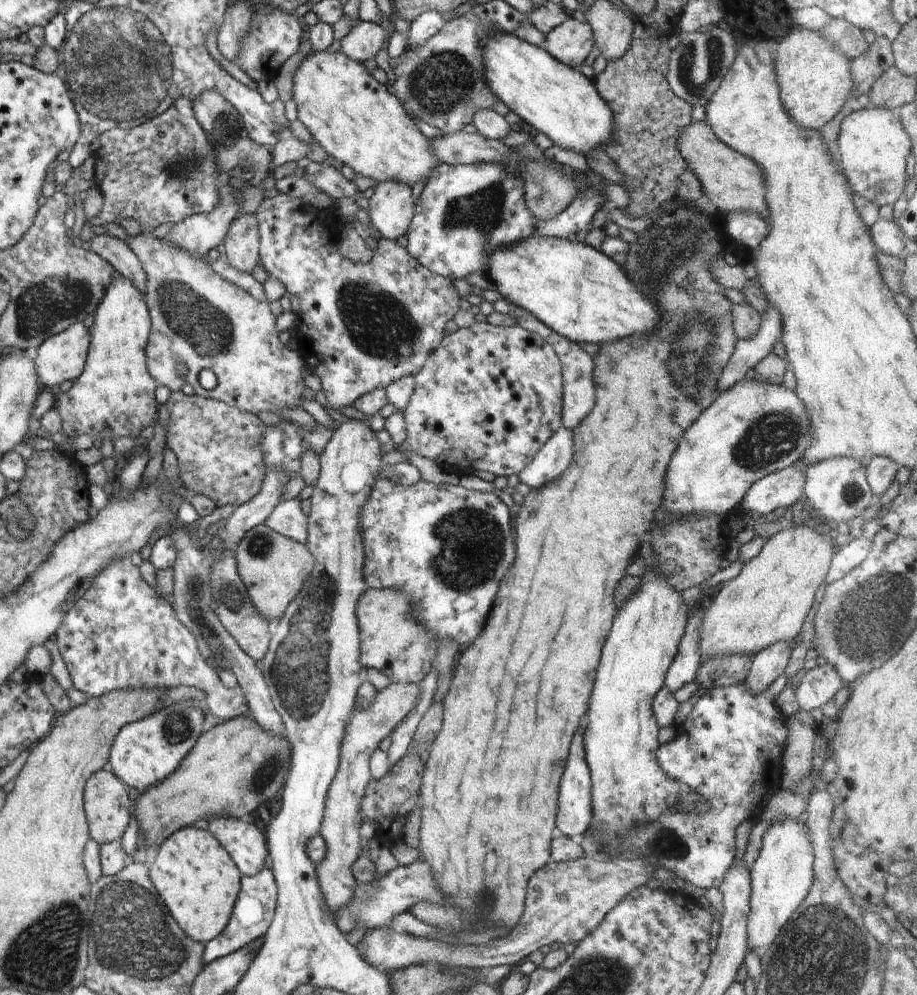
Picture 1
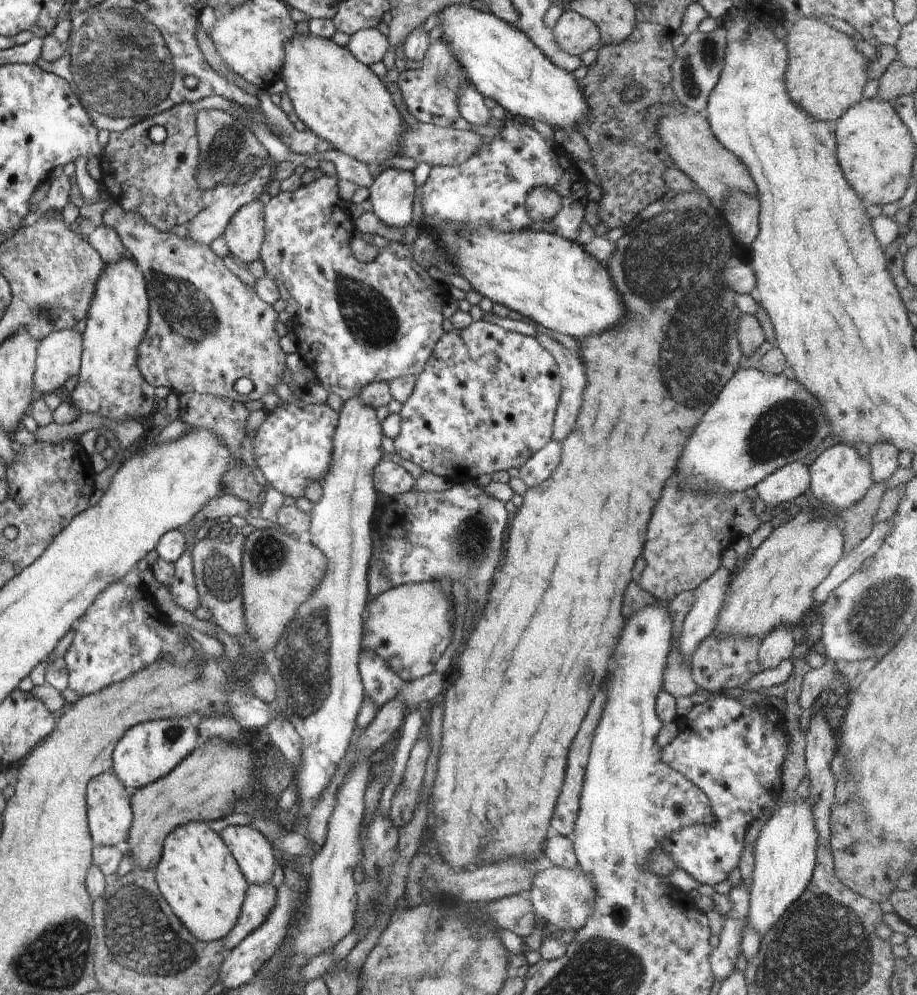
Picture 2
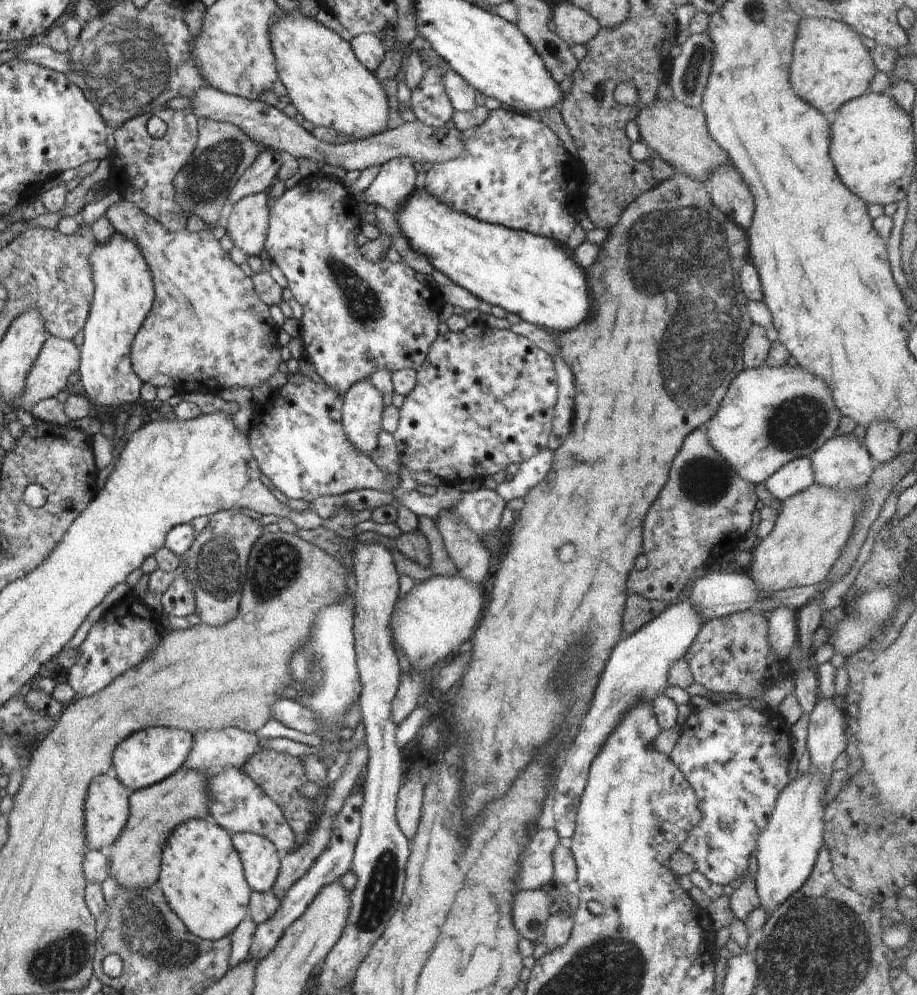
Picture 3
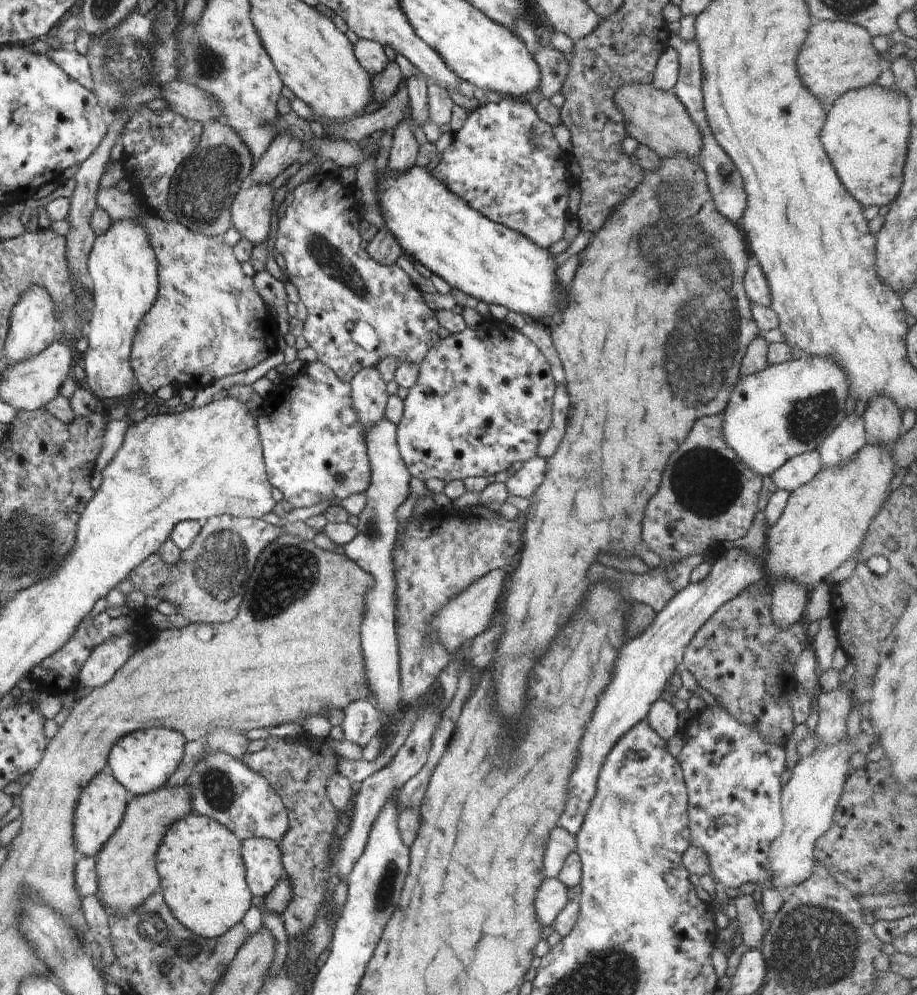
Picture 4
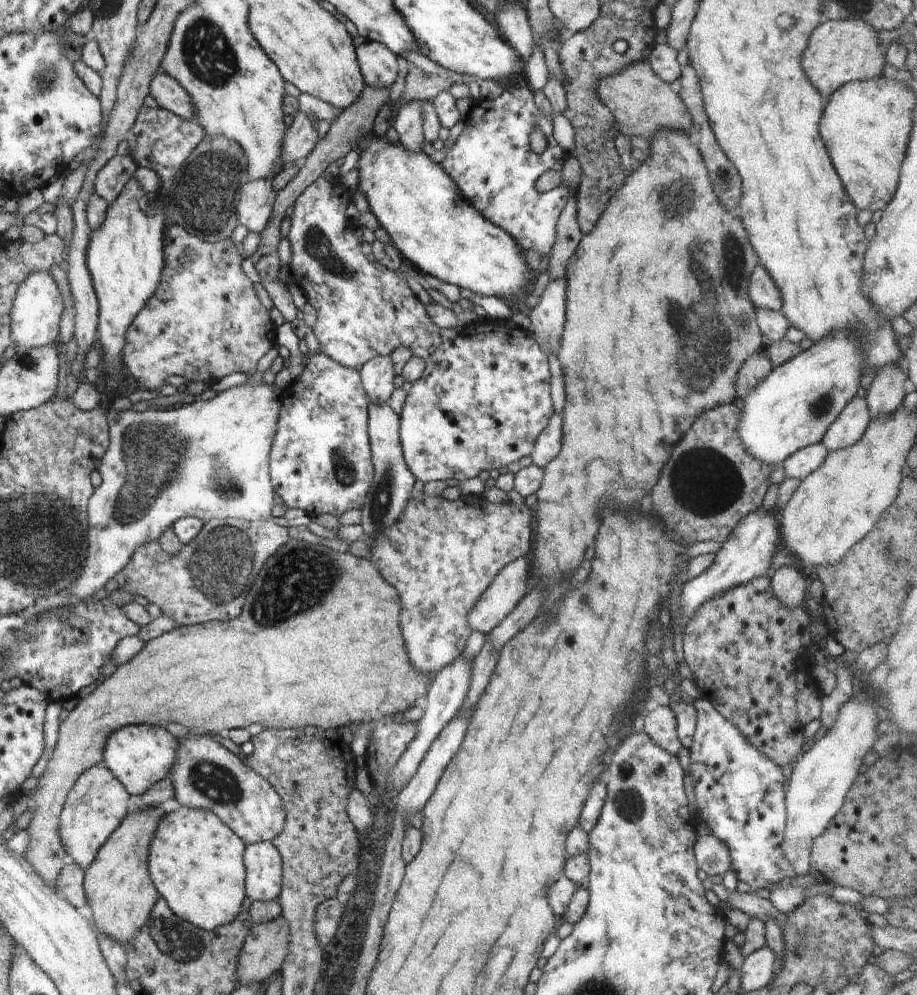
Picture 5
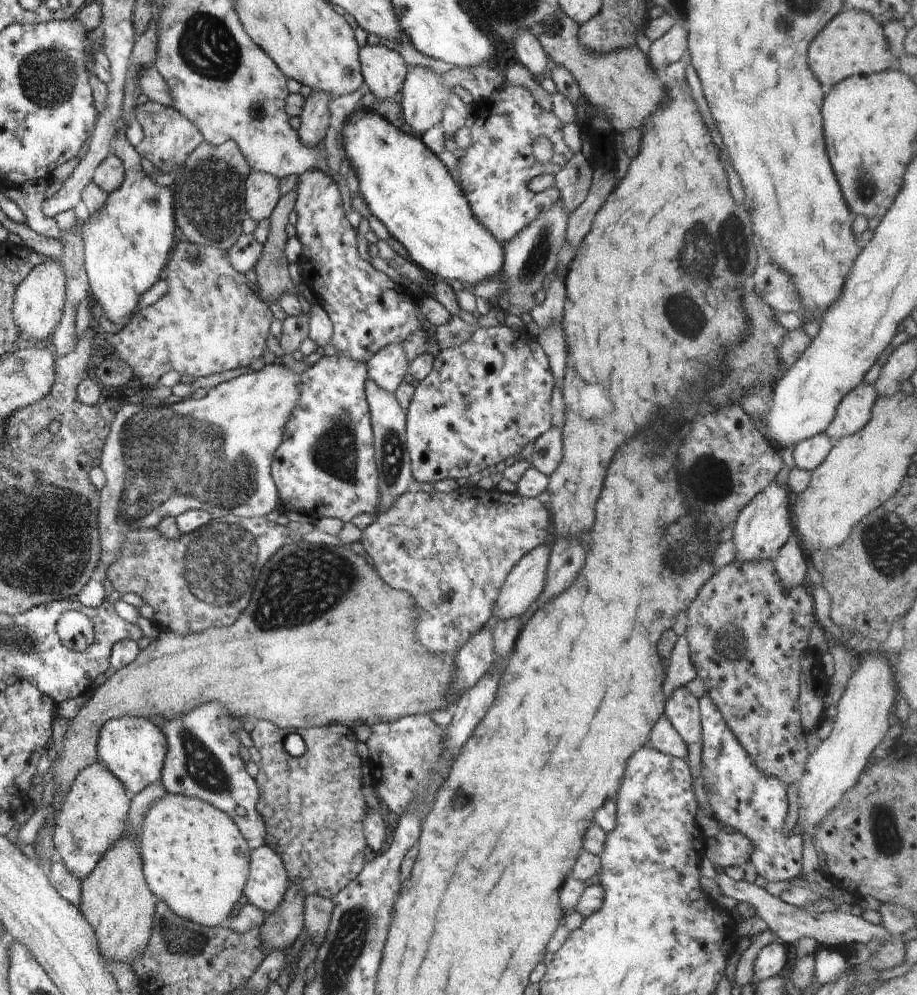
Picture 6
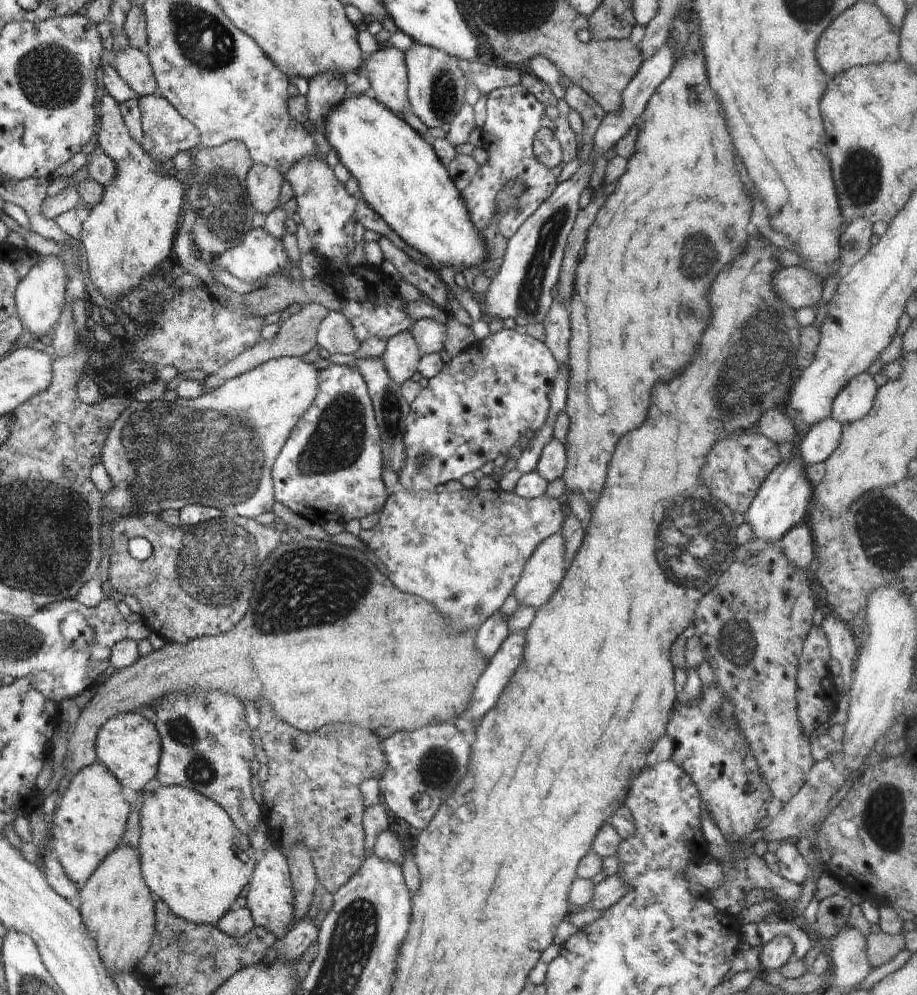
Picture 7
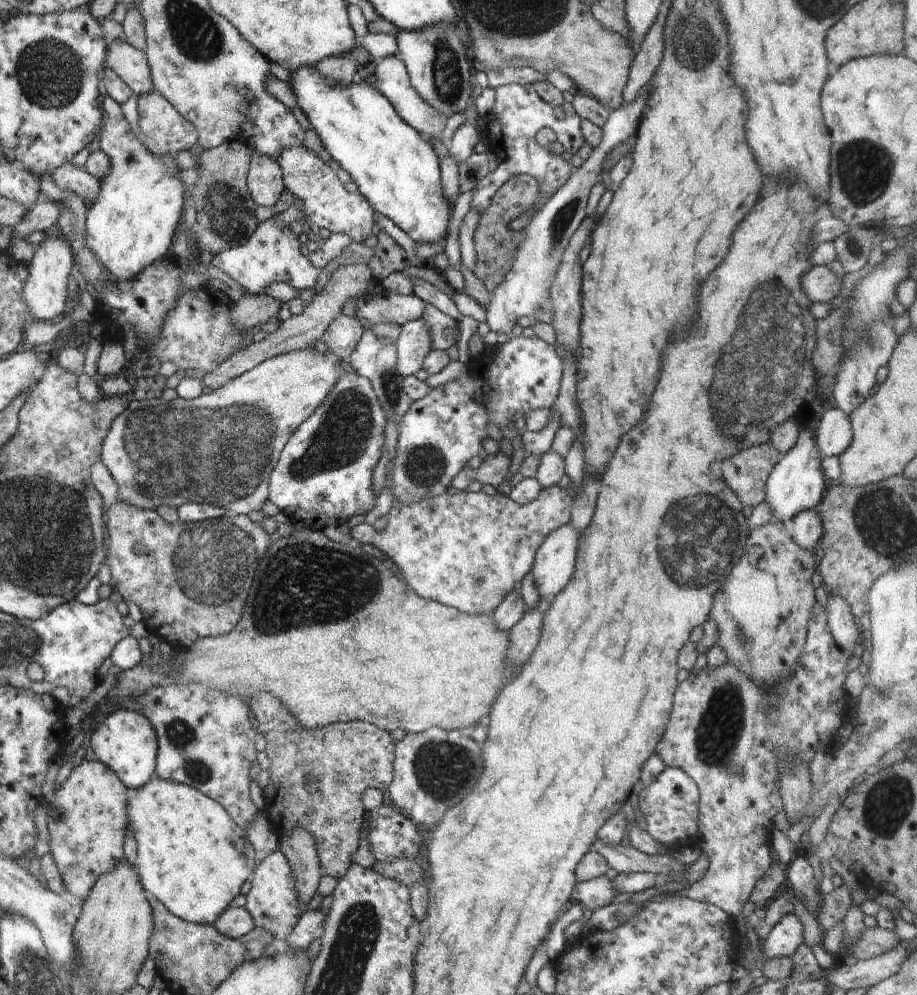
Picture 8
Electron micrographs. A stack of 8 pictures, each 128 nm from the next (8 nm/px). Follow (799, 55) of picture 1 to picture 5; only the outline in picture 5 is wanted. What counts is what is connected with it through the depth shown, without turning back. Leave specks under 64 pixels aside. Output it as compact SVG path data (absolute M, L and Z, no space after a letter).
M862 19L826 20L810 34L806 52L802 56L802 70L806 72L806 78L812 80L812 86L816 86L822 98L827 101L847 82L867 81L882 75L887 63L886 49L872 25Z

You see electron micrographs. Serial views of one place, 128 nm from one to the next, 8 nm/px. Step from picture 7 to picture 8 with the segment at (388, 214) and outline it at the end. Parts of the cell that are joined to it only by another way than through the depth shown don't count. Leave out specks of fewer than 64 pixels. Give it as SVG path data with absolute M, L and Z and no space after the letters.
M302 67L291 74L290 82L296 95L297 105L306 113L312 128L336 160L350 174L358 191L378 213L392 219L414 242L434 244L447 236L447 224L452 215L452 206L443 196L438 157L433 148L406 124L390 101L376 87L366 81L350 81L346 84L331 83L323 79L315 67Z

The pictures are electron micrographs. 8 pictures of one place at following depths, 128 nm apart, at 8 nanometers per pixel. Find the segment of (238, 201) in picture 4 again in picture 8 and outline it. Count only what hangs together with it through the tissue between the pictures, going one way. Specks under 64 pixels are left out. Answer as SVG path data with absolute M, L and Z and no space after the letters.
M254 152L247 174L247 189L257 206L274 206L287 193L278 161Z

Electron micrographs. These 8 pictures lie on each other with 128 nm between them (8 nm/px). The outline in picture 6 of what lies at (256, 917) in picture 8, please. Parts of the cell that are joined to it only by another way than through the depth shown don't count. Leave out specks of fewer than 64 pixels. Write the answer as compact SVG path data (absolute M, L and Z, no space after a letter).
M265 844L250 853L248 880L243 894L248 902L266 915L276 910L290 885L284 863L272 847Z

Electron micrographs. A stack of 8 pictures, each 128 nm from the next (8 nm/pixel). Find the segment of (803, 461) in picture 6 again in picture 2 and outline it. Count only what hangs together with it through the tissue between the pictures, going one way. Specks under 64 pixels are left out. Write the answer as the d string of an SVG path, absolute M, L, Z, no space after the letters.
M796 461L775 470L756 486L759 497L773 511L788 505L797 496L809 494L810 469L804 462Z

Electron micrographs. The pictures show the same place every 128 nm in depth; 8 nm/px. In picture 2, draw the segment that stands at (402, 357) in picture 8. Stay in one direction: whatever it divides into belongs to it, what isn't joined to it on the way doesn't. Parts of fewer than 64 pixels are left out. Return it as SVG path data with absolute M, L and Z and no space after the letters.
M353 396L342 404L333 434L331 467L322 482L322 496L310 512L310 544L324 553L327 571L311 597L298 607L295 617L279 638L278 644L265 656L268 674L275 680L278 688L275 702L280 705L301 738L303 766L295 768L294 783L298 786L300 795L296 804L301 806L300 815L306 818L312 813L317 798L327 788L342 758L348 752L356 717L364 702L365 688L358 663L362 652L362 613L369 602L367 576L375 541L372 535L373 514L376 504L379 503L379 494L373 485L373 470L382 460L384 453L381 445L384 434L375 410L359 396Z

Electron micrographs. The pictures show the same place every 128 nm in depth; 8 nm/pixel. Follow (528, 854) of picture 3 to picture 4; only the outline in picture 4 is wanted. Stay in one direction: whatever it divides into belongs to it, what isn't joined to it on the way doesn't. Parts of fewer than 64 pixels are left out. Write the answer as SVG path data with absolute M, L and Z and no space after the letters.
M562 828L554 830L550 844L546 848L546 854L544 854L544 874L548 878L556 878L564 866L566 857L576 850L576 835Z

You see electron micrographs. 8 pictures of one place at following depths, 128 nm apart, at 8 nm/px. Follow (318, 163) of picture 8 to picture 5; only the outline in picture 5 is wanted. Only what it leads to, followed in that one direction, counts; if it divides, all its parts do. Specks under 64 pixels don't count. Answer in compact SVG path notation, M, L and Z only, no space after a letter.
M320 176L311 186L298 196L291 217L288 234L292 252L292 279L306 296L307 304L316 311L316 322L310 331L319 342L320 353L342 364L344 368L360 369L376 355L390 355L398 347L410 349L421 359L428 358L442 344L440 328L426 312L425 305L417 299L404 278L397 271L388 270L378 261L371 262L362 253L361 244L355 236L359 222L346 218L346 210L352 202L352 194L340 180L326 180Z

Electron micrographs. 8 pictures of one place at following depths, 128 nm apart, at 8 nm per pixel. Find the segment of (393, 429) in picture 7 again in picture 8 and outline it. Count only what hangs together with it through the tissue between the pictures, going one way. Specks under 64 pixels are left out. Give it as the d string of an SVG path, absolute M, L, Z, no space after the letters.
M364 329L362 338L357 342L354 352L350 354L347 361L356 370L356 374L370 381L378 402L383 406L387 422L390 418L397 418L399 424L413 400L405 393L403 389L405 376L397 369L397 340L377 338L372 329Z

